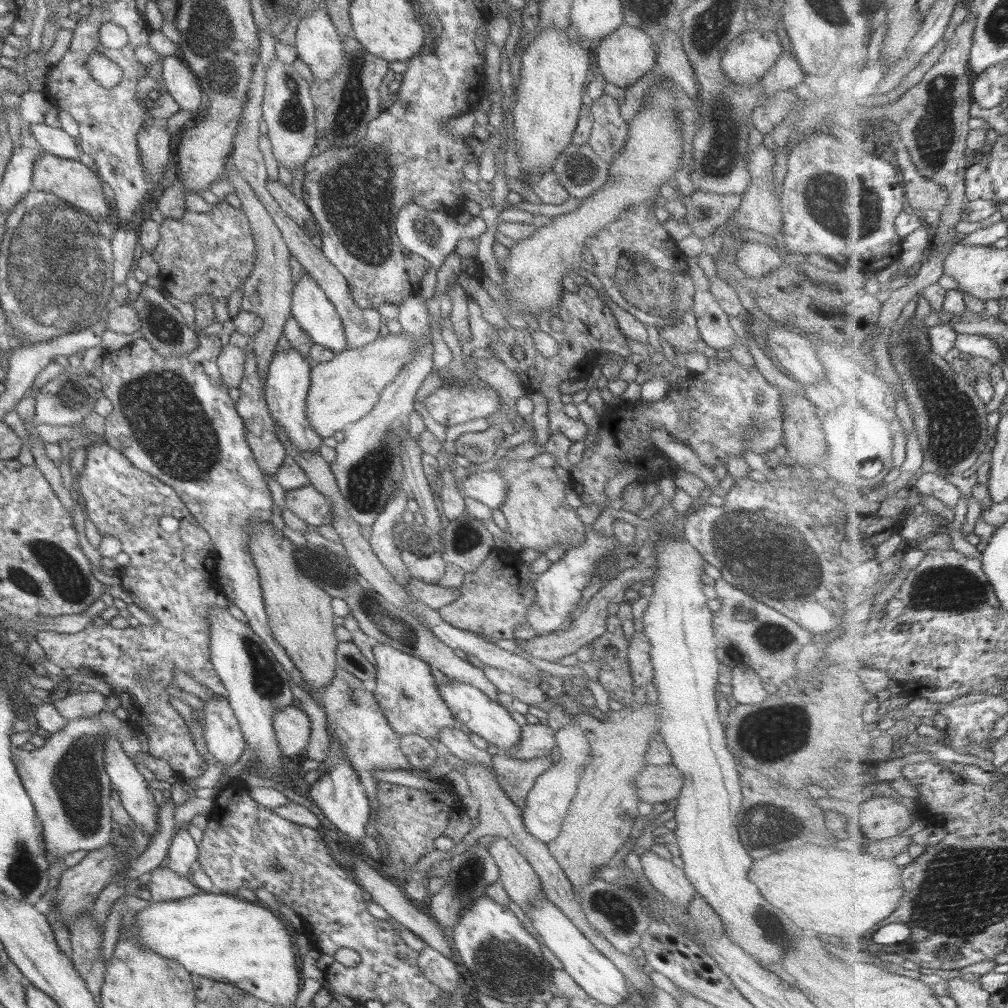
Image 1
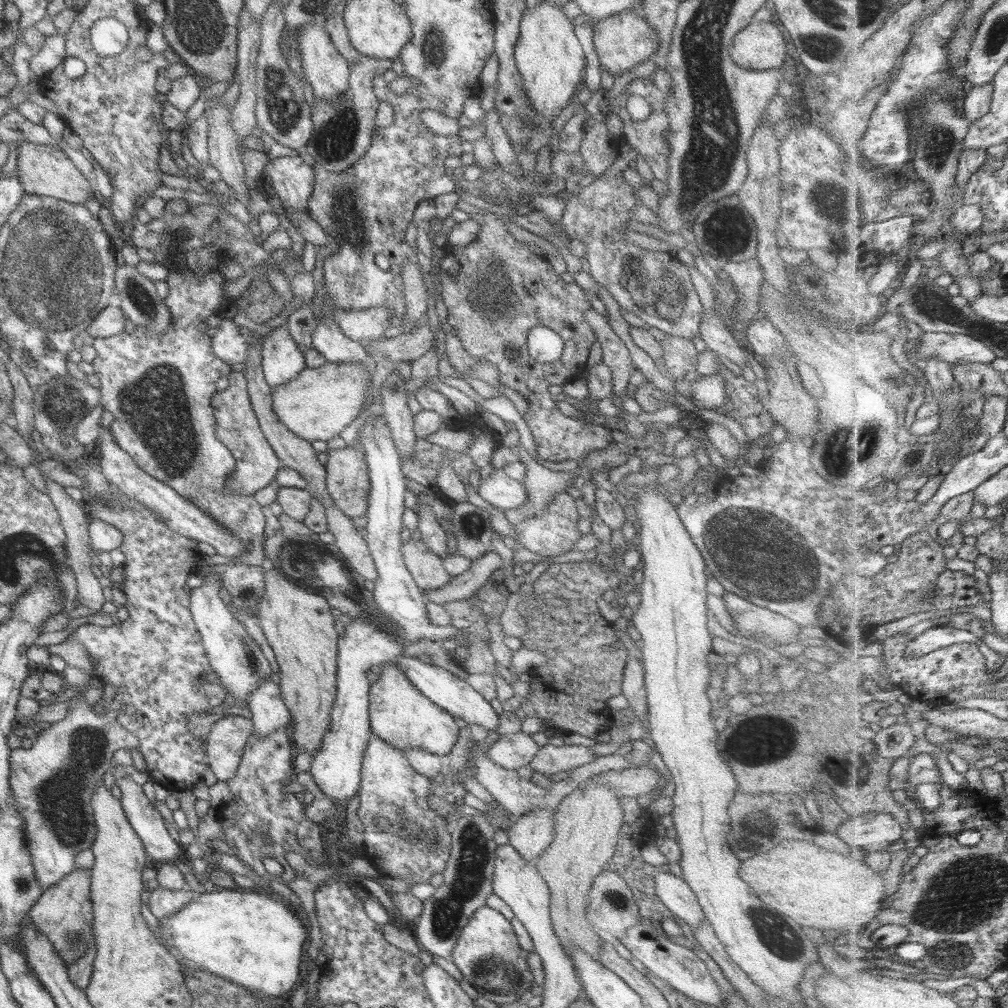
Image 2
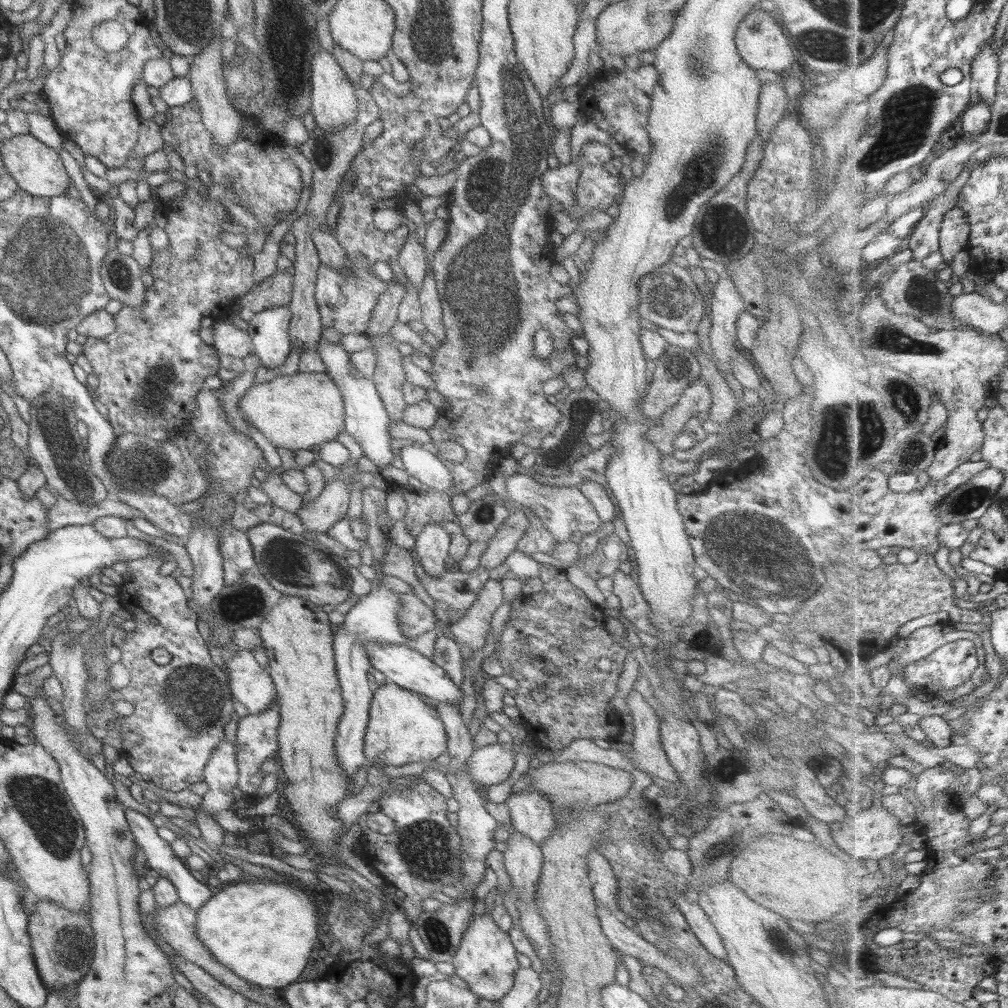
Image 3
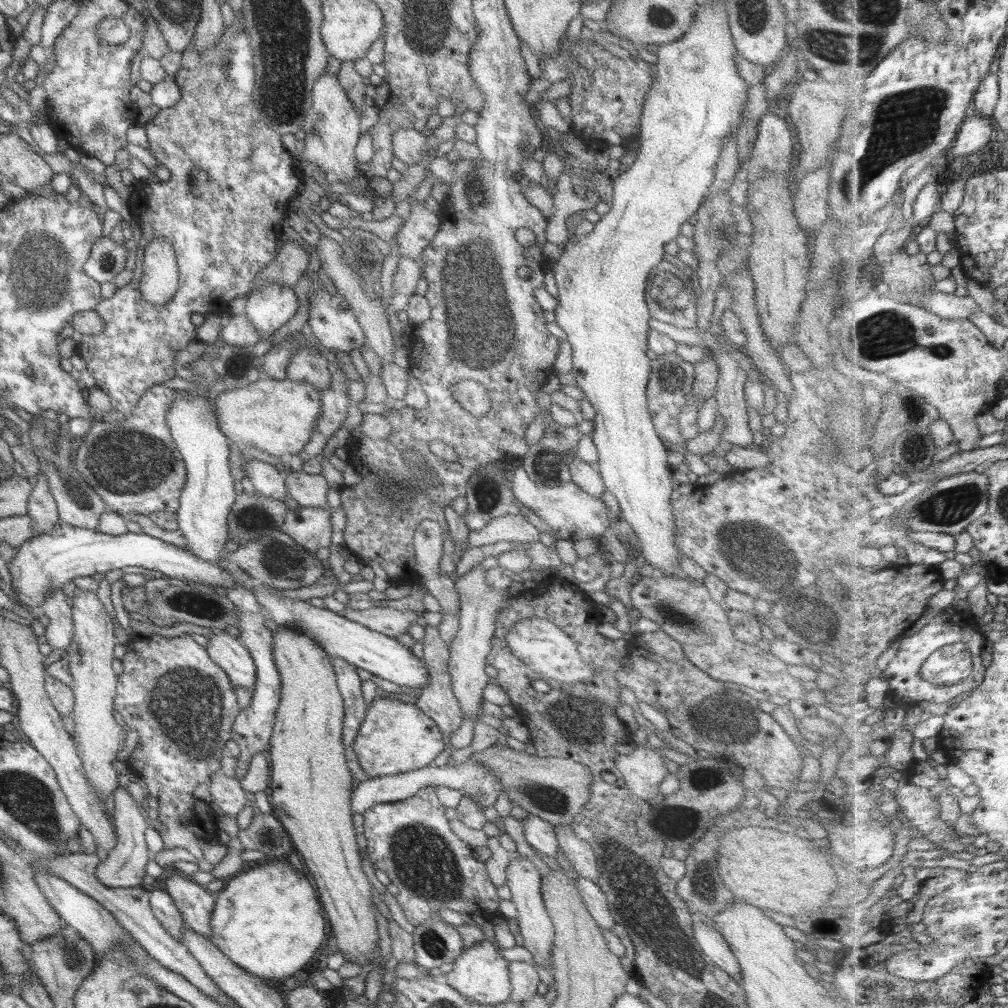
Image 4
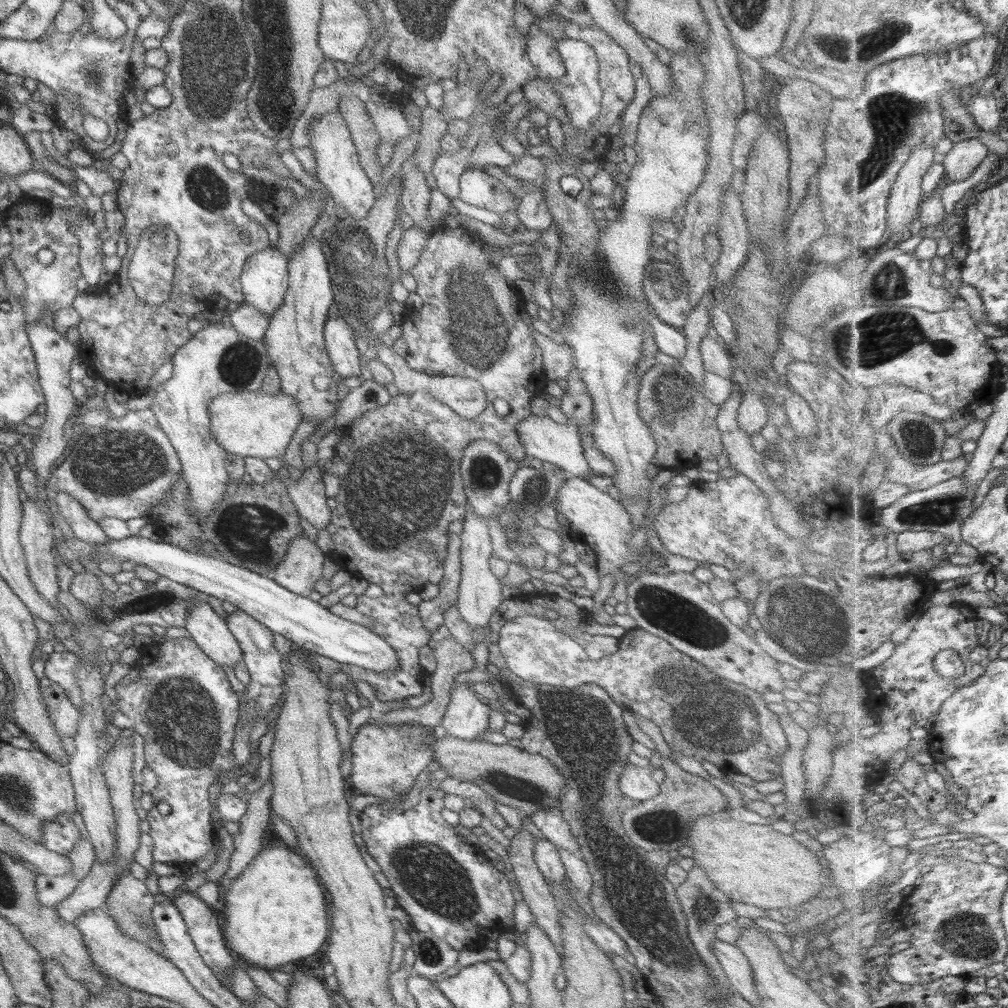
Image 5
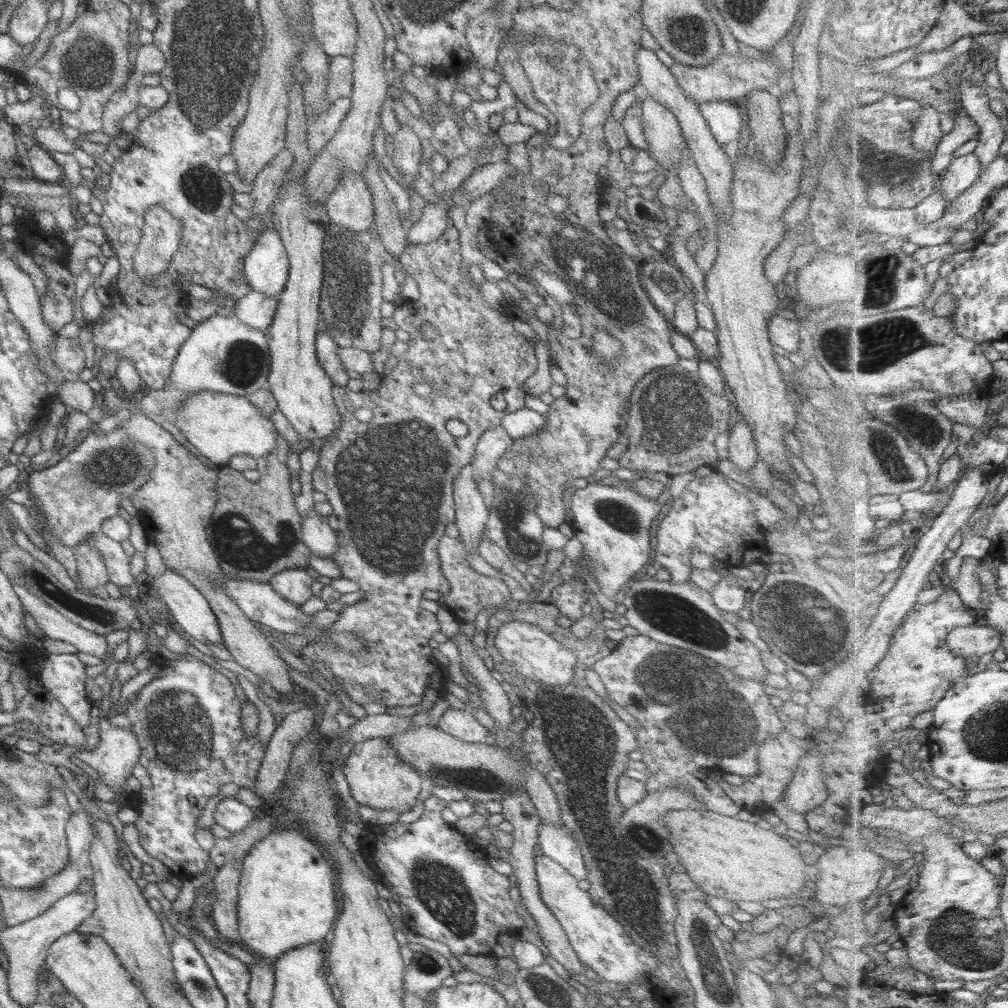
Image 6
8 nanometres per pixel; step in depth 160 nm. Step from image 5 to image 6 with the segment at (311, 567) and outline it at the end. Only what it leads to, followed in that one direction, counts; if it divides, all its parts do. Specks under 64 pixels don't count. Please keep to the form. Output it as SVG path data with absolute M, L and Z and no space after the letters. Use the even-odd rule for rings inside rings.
M293 567L277 572L269 579L271 588L286 601L297 605L311 598L309 586L314 579L305 571L305 567Z

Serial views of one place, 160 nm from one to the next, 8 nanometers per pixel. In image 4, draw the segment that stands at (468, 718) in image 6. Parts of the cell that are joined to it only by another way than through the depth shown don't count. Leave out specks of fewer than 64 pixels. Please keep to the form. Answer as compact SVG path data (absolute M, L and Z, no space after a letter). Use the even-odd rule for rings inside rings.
M480 564L454 580L454 587L458 594L458 629L448 644L449 660L448 674L453 696L459 703L463 718L477 720L478 710L482 700L482 690L488 684L485 675L486 656L489 652L494 622L501 600L505 599L505 589L497 590L487 586L484 572Z

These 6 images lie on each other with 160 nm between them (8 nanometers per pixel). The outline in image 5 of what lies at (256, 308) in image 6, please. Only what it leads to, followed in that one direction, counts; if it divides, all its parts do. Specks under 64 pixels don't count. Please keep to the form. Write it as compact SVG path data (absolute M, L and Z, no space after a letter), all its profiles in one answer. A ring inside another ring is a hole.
M241 303L229 313L231 326L241 336L253 340L263 340L263 335L268 325L268 317L255 310L250 304Z

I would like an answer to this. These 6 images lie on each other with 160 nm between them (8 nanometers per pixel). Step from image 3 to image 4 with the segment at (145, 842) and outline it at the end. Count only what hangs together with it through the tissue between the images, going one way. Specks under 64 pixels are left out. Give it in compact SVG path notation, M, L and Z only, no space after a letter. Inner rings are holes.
M169 872L165 878L165 893L169 894L177 908L182 924L197 936L211 940L209 918L213 912L214 898L204 888L191 882L188 877Z

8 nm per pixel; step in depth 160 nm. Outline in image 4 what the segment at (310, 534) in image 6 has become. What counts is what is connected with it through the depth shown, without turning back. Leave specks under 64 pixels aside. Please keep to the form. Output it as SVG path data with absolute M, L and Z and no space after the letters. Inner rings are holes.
M302 471L284 474L285 488L289 496L303 508L329 507L325 500L327 482L321 474L308 475Z

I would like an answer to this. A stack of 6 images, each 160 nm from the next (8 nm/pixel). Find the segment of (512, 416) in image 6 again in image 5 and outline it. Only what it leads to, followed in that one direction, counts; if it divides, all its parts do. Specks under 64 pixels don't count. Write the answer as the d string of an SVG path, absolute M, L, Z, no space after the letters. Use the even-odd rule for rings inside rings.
M529 414L527 418L515 425L515 434L517 434L517 440L523 448L525 457L537 460L541 464L552 464L568 477L587 480L593 474L585 464L585 458L583 458L583 452L581 452L579 432L577 432L575 426L556 424L547 416L537 417L537 415Z

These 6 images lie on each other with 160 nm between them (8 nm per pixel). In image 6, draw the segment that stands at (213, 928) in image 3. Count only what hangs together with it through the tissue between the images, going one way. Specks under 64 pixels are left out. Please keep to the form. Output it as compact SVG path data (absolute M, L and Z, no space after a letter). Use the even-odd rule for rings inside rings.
M276 826L271 833L253 844L240 865L241 873L237 886L237 933L243 949L273 961L288 950L323 942L325 935L334 925L337 912L333 893L335 871L331 862L323 857L321 849L301 834L298 827Z

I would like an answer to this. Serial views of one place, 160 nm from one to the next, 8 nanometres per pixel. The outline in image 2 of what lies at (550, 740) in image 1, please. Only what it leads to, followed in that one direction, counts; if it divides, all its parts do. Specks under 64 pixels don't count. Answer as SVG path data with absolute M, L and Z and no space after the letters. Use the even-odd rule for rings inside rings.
M517 731L499 735L491 747L486 747L486 757L498 767L516 771L529 764L537 751L538 746L531 735Z

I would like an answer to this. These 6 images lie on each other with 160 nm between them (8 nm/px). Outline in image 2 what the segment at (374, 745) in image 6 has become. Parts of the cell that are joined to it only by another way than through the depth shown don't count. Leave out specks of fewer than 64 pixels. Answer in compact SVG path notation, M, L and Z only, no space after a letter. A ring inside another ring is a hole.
M385 663L381 673L368 688L368 725L371 734L403 751L407 747L421 747L424 751L444 759L455 740L458 727L452 716L427 700L395 664Z

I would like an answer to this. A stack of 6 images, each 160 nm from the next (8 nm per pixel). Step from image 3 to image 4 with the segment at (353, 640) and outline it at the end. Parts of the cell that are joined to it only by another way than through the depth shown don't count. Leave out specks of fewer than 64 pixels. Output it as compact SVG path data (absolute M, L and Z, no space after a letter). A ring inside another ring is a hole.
M330 658L334 675L336 676L336 687L342 698L342 743L343 746L352 746L357 729L363 722L367 708L360 686L364 684L357 675L357 668L341 661L339 658Z

